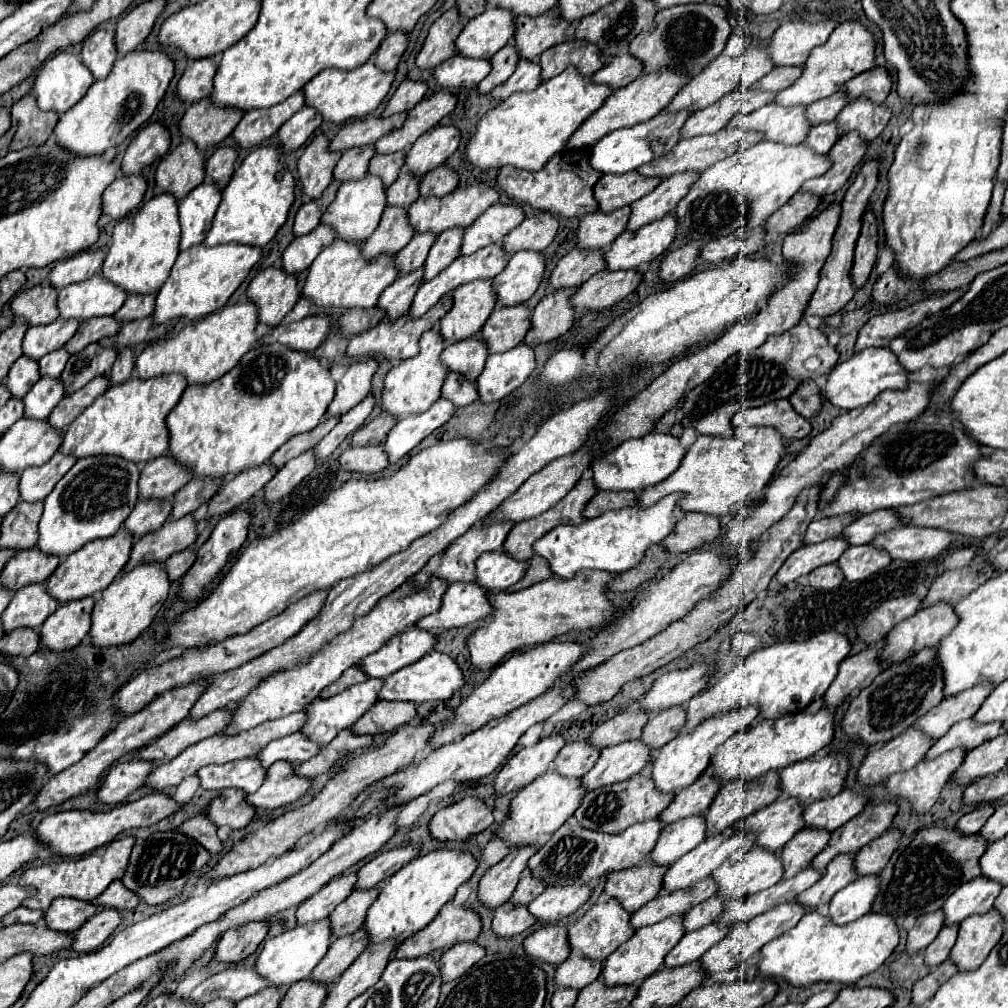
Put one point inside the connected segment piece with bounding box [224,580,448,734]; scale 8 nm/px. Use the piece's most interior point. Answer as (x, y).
(291, 691)

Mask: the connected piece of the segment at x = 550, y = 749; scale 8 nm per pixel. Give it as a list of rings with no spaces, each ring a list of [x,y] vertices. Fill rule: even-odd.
[[[550,736],[540,740],[538,744],[530,748],[522,748],[516,752],[498,772],[494,780],[494,794],[504,796],[510,792],[518,792],[528,782],[536,780],[540,774],[544,774],[554,760],[556,752],[564,746],[562,736]]]

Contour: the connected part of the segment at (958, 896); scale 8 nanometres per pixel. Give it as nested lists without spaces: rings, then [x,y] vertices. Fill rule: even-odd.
[[[978,876],[976,880],[970,880],[968,884],[956,888],[956,892],[948,896],[948,900],[942,906],[944,926],[954,926],[968,916],[990,912],[994,898],[1000,894],[1000,888],[1000,884],[984,876]]]

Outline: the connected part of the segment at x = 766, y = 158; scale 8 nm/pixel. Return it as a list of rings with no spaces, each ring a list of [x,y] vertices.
[[[762,140],[752,148],[738,150],[732,156],[706,168],[690,186],[688,196],[678,202],[674,212],[678,234],[686,236],[688,240],[708,242],[720,236],[728,236],[742,226],[764,226],[766,218],[782,204],[786,204],[788,198],[794,196],[806,180],[822,176],[828,168],[828,158],[824,154],[820,156],[812,152],[804,144],[784,146]]]

